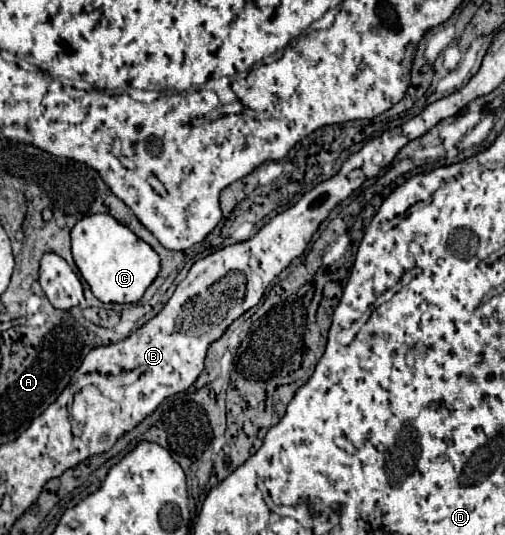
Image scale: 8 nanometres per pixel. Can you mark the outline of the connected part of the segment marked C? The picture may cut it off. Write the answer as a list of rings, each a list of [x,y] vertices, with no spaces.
[[[90,214],[74,224],[72,256],[82,278],[100,302],[138,302],[160,272],[160,258],[152,246],[142,242],[142,238],[116,218],[110,218],[110,214]]]

